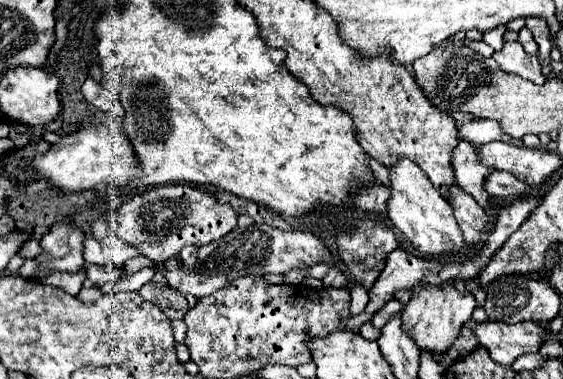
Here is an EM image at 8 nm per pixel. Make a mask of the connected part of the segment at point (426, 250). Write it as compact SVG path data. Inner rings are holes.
M401 158L393 168L389 168L391 174L391 198L389 198L389 218L393 226L405 234L405 238L411 242L411 246L423 254L439 256L443 252L459 252L463 250L463 234L457 228L457 220L453 220L453 208L449 208L449 202L433 188L431 180L425 176L425 172L411 160Z

